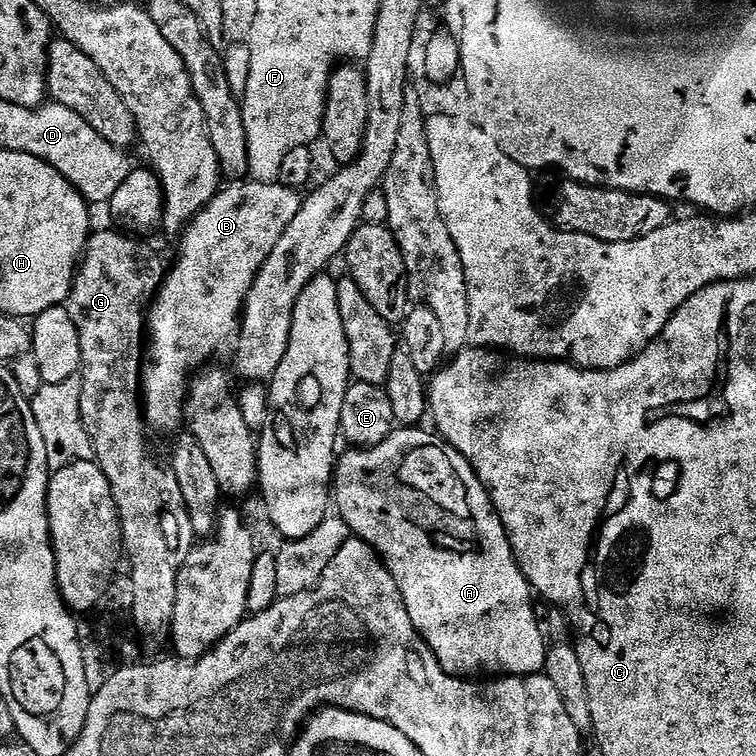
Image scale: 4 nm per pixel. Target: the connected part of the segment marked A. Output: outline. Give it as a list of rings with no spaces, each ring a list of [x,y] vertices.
[[[401,427],[393,431],[380,445],[363,450],[348,450],[344,457],[339,457],[335,465],[334,473],[334,508],[338,516],[344,520],[351,535],[357,540],[363,540],[377,556],[384,562],[384,567],[394,578],[394,582],[400,591],[400,600],[404,604],[406,614],[410,622],[416,627],[416,633],[421,641],[434,654],[434,658],[442,666],[442,670],[448,676],[461,678],[499,678],[502,676],[535,676],[544,671],[544,657],[546,655],[546,643],[540,637],[540,624],[536,621],[536,612],[532,609],[534,592],[522,570],[516,565],[516,559],[512,556],[512,548],[508,545],[508,535],[504,533],[504,524],[497,516],[492,500],[488,497],[483,484],[475,474],[460,476],[456,469],[457,461],[439,443],[431,444],[428,436],[422,430],[423,427]]]

